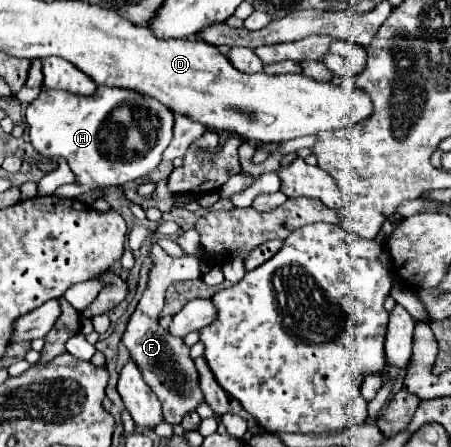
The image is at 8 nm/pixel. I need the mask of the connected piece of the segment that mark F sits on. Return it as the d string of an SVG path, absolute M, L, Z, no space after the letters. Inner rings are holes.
M147 291L143 293L135 313L131 315L127 329L121 337L121 343L127 347L129 359L137 365L145 383L153 389L153 393L163 403L163 415L169 425L181 423L187 413L195 411L205 401L199 389L199 375L189 355L189 347L183 343L181 337L169 335L169 331L159 325L157 313L155 317L147 315Z

